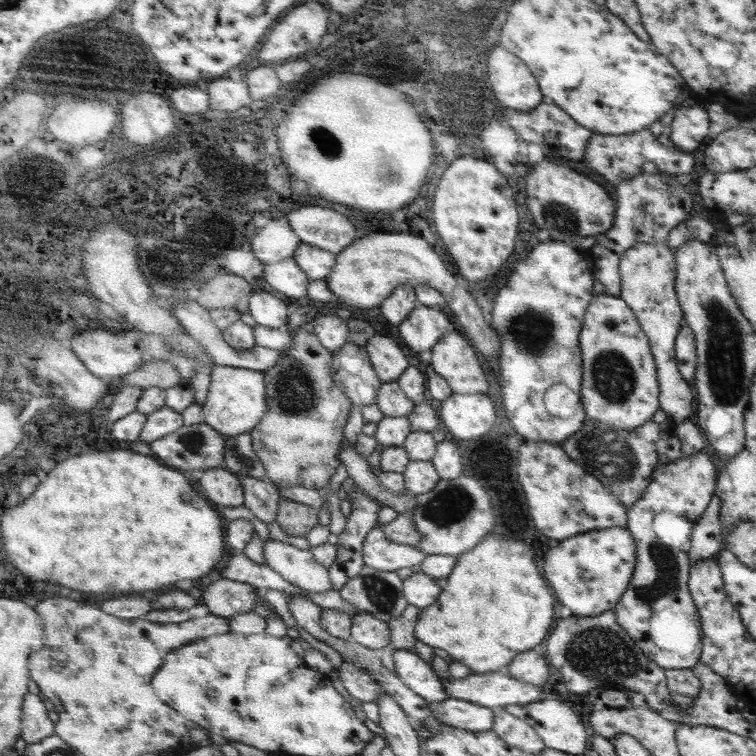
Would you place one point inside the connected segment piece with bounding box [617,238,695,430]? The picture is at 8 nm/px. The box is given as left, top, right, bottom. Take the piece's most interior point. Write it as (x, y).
(647, 270)

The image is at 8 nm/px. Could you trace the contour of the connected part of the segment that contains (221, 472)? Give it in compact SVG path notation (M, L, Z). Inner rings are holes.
M211 468L199 480L205 488L203 496L217 506L243 506L245 504L245 486L233 472L225 468Z

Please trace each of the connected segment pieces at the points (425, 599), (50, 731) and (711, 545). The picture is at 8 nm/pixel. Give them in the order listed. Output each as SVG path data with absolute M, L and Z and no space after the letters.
M413 572L411 576L407 576L403 580L403 596L407 600L407 604L411 606L417 606L419 610L421 608L429 608L437 594L441 594L443 584L427 574L419 574L419 572Z
M39 694L25 696L25 710L23 710L23 738L31 742L41 742L57 732L57 724L51 722L49 710L45 708Z
M713 496L707 510L703 512L703 516L691 526L691 536L689 536L689 544L687 544L689 562L709 560L723 550L721 542L723 542L725 526L719 520L719 508L721 508L719 504L721 504L721 500L717 496Z

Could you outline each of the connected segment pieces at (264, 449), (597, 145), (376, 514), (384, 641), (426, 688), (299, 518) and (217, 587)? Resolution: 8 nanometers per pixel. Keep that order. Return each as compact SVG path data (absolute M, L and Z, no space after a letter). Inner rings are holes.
M305 328L293 330L291 346L287 350L277 350L277 352L281 352L281 360L277 362L277 366L263 372L267 380L267 416L251 432L255 452L261 458L267 480L275 482L279 490L295 486L327 490L331 486L331 480L335 478L335 474L339 474L339 468L343 466L341 454L345 450L345 440L347 440L343 430L347 422L351 422L351 414L357 406L347 398L339 382L335 382L333 376L335 352L325 348L315 332L309 332Z
M653 122L649 128L639 130L635 134L619 134L619 136L591 134L585 144L583 162L587 164L587 168L591 168L597 176L601 176L611 186L617 186L623 180L629 180L641 174L643 162L653 162L659 170L667 170L673 174L689 174L689 172L693 174L691 154L677 148L669 138L669 128L661 126L659 122Z
M353 484L353 490L349 492L349 502L351 502L351 510L347 510L347 526L345 526L345 532L339 536L339 544L337 544L339 560L335 566L331 566L331 582L335 584L333 590L337 590L337 592L341 592L347 586L347 582L351 582L353 578L359 578L363 574L363 570L367 566L365 564L365 548L363 548L365 540L381 524L381 516L387 506L379 496L367 492L359 484Z
M359 612L353 616L355 624L351 630L351 640L357 644L363 644L371 650L387 648L393 644L393 634L391 634L391 624L385 622L383 618L367 612Z
M395 648L395 674L401 678L407 690L415 692L425 702L441 702L445 700L445 690L439 686L439 676L433 674L431 666L417 658L411 650L397 650Z
M287 496L281 498L281 506L279 506L279 518L277 524L281 526L281 530L287 536L295 536L295 538L305 538L315 526L319 526L321 518L319 518L319 510L315 510L313 506L295 502Z
M219 578L217 582L207 586L203 592L203 604L211 614L221 618L231 618L237 614L253 612L257 602L257 588L245 582L235 582L227 578Z

